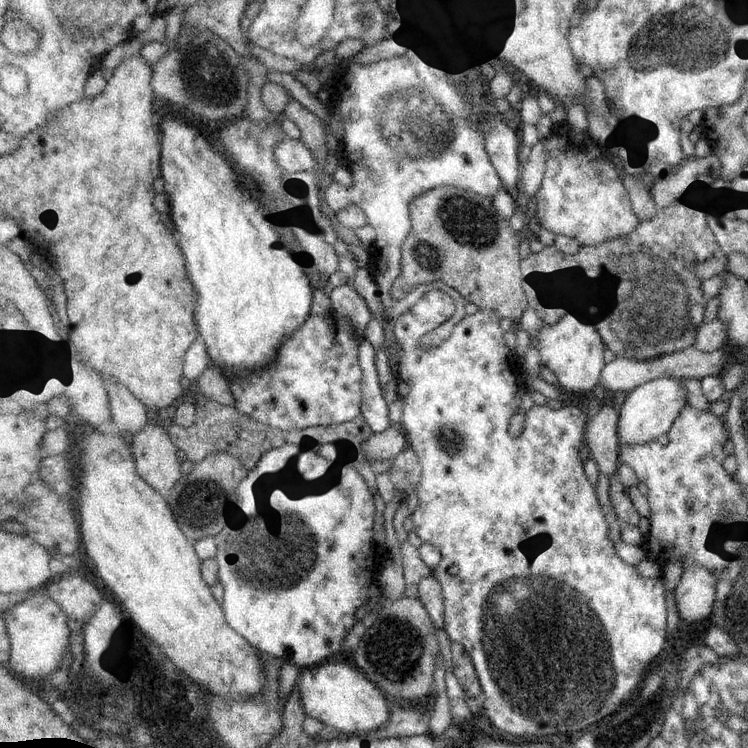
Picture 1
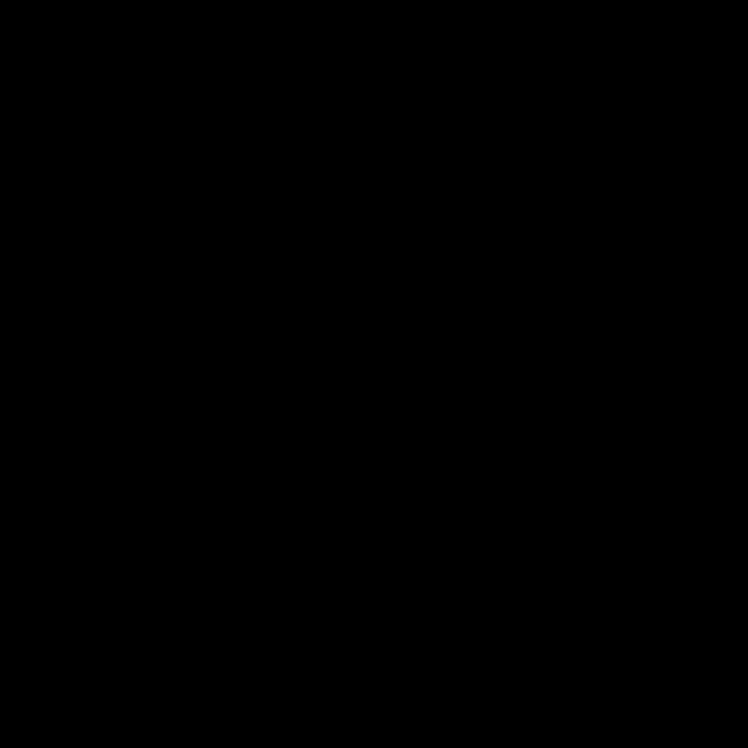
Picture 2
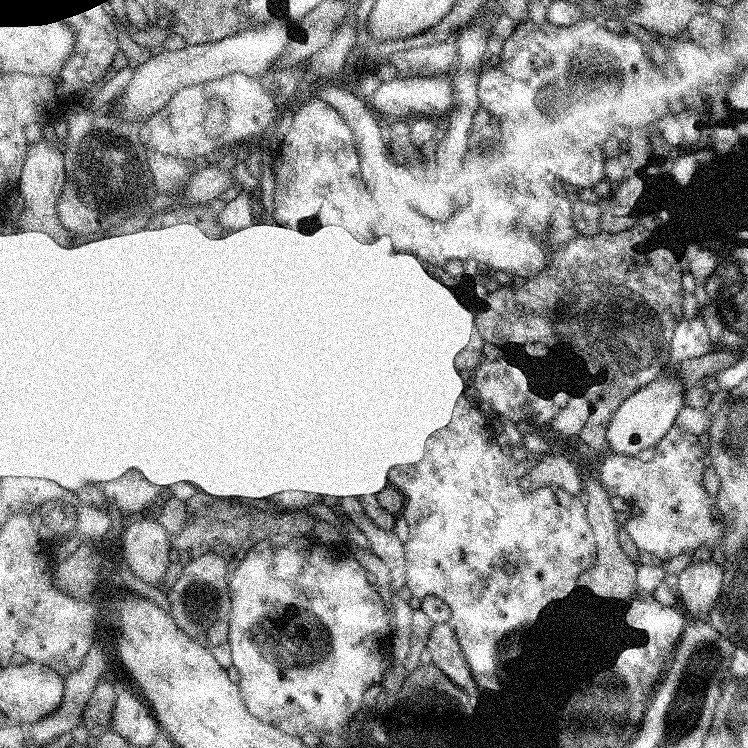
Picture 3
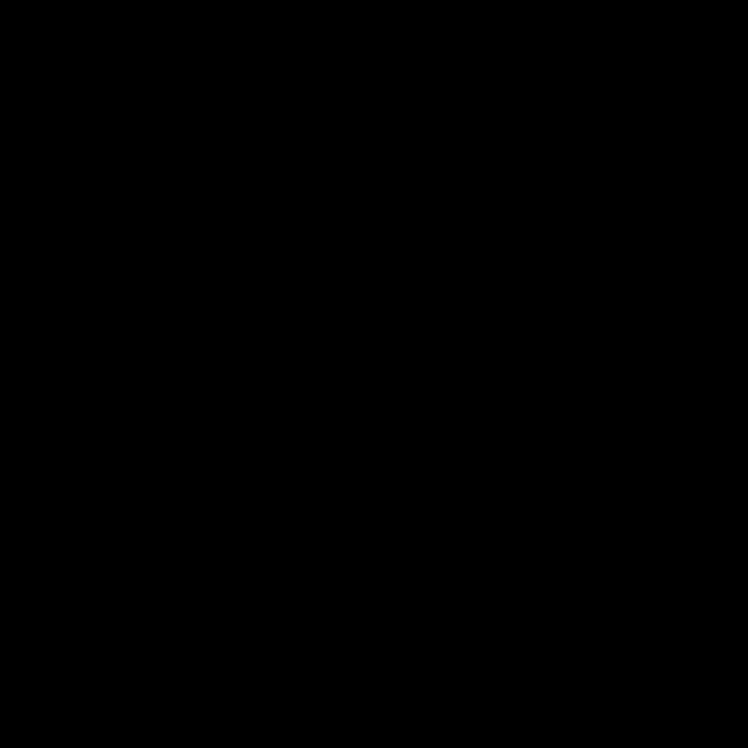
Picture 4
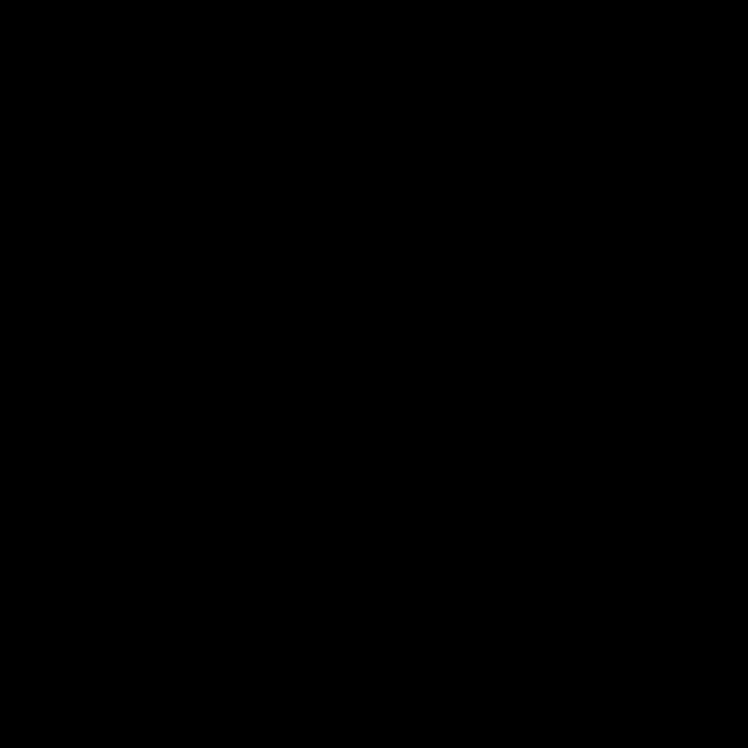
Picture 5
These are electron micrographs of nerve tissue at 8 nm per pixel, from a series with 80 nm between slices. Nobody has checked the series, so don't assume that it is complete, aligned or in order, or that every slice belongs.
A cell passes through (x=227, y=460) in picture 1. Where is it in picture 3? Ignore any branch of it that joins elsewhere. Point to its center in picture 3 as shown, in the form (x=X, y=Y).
(x=202, y=596)

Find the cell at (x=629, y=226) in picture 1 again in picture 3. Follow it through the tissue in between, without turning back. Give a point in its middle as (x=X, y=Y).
(x=558, y=90)

